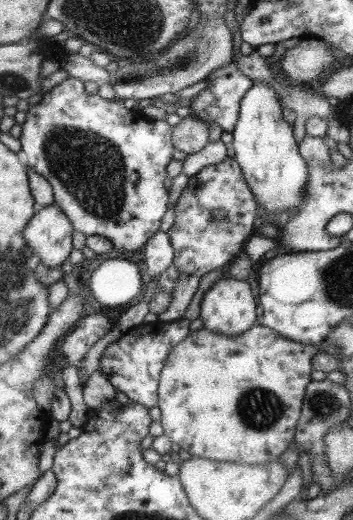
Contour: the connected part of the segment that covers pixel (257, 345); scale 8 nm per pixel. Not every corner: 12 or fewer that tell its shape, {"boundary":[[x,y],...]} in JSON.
{"boundary":[[190,332],[160,371],[163,433],[264,463],[296,433],[318,345]]}

